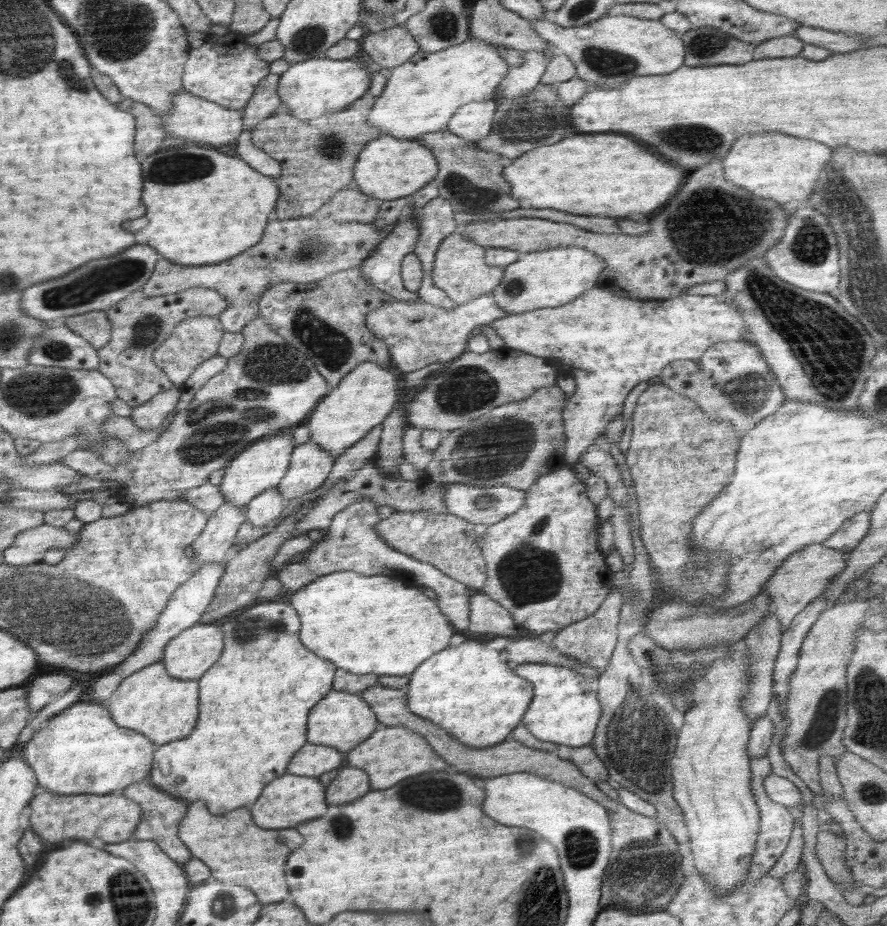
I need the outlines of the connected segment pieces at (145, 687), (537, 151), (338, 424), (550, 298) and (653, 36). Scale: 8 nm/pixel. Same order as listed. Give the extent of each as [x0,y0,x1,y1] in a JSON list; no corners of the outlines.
[[106,662,198,745],[502,134,686,218],[304,361,403,456],[490,246,603,316],[530,14,685,88]]

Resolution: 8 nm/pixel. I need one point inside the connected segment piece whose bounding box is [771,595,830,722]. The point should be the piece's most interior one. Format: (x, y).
(785, 664)

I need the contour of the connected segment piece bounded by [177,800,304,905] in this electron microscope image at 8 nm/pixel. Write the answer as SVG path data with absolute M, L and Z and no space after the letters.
M200 800L188 805L177 836L190 849L193 857L210 867L210 874L215 880L230 881L252 890L262 905L286 898L288 884L284 880L284 864L288 854L304 842L296 830L262 830L252 822L252 816L246 808L228 812L226 816L212 816L206 810L206 804Z

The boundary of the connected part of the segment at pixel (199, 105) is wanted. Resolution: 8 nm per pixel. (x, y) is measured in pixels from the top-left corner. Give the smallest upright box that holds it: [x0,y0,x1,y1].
[166,88,245,147]

